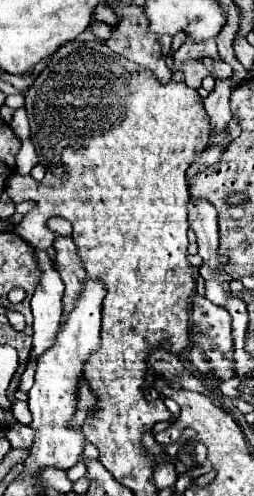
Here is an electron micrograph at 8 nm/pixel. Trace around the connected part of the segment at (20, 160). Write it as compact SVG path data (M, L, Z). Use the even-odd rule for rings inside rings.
M26 138L26 140L22 140L22 148L20 148L18 156L16 156L16 174L28 176L30 170L34 168L34 164L38 164L38 156L36 156L32 140Z

